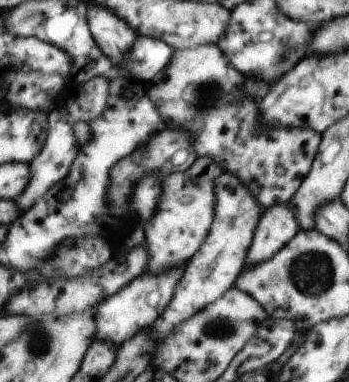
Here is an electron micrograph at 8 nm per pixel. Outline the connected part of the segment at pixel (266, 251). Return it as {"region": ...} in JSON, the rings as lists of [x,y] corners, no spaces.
{"region":[[[292,201],[270,207],[260,221],[246,266],[250,267],[250,263],[260,263],[273,258],[299,231],[300,223]]]}

